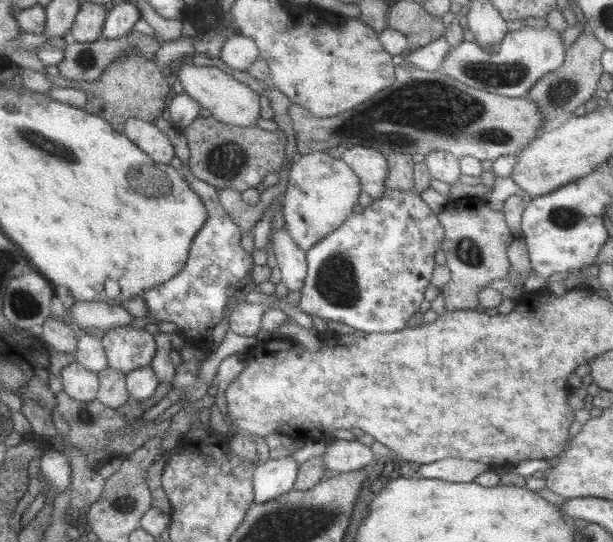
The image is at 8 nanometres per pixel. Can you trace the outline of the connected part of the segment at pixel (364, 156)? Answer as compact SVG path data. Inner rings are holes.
M351 146L342 150L341 159L358 175L361 190L373 199L382 197L389 171L387 156L364 146Z

